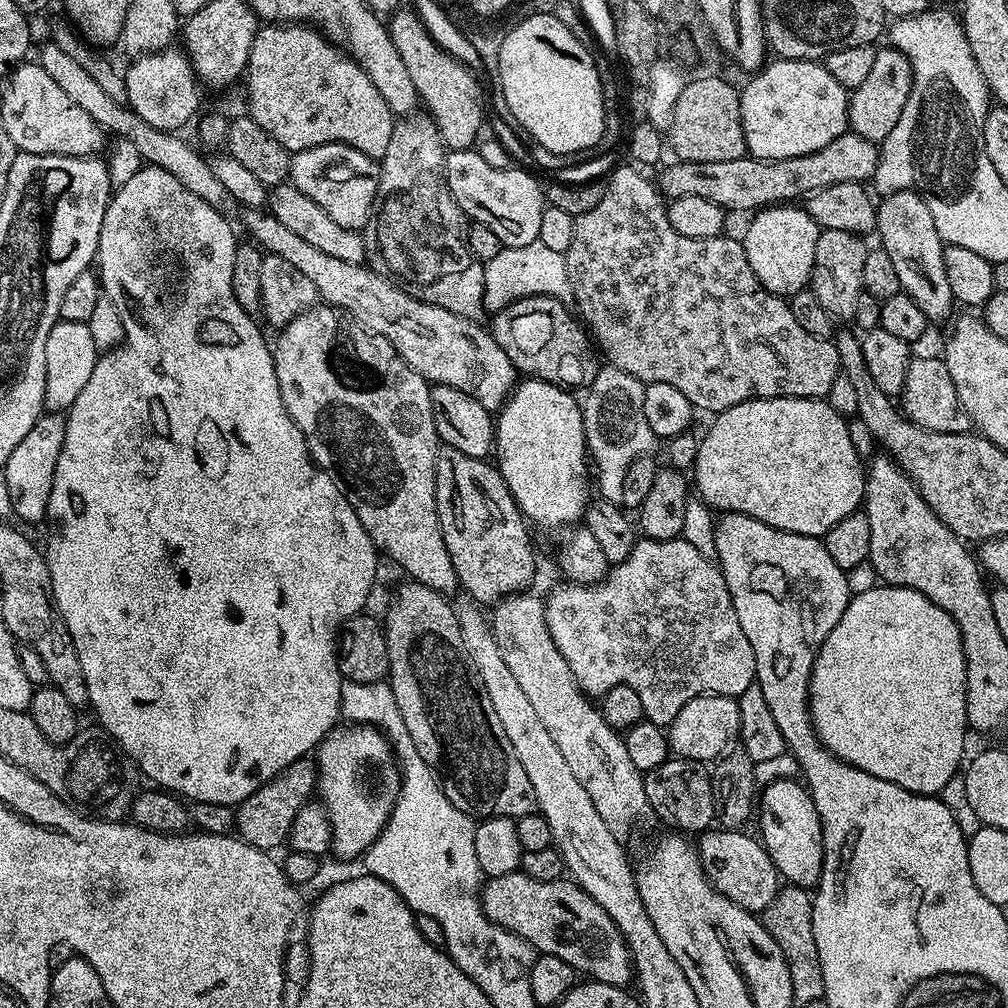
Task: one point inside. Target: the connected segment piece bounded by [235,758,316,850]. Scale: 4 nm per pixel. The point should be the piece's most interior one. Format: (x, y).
(263, 820)

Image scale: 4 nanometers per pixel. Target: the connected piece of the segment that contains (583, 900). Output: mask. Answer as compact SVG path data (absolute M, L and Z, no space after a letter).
M519 870L510 874L493 876L483 885L480 904L484 907L485 918L493 920L499 928L521 936L537 953L562 958L562 962L569 964L581 977L619 988L633 983L632 954L618 926L609 918L606 910L602 910L602 906L598 906L598 902L594 902L594 898L590 898L590 894L586 894L586 890L582 890L579 884L571 879L534 882L534 878L530 878L525 872Z

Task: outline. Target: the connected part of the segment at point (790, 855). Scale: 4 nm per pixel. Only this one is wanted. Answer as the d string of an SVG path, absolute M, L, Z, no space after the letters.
M796 778L769 780L763 785L758 796L758 814L759 810L760 832L758 831L758 836L770 854L777 873L789 885L809 890L815 889L822 874L824 847L822 846L820 815L807 787Z

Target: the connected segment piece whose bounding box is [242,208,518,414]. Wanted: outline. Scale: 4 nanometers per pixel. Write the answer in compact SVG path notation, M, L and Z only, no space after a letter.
M244 208L242 214L244 214L244 228L253 236L249 237L267 255L286 258L290 266L300 271L309 282L314 282L317 297L325 305L338 308L341 313L349 317L352 315L362 327L369 328L376 336L381 336L389 344L388 348L403 358L421 378L432 384L454 386L454 390L462 390L462 394L470 394L475 400L482 402L482 406L486 406L486 410L490 413L499 413L504 407L504 403L512 395L512 390L518 383L518 373L516 367L510 362L510 358L506 358L506 350L498 346L491 331L485 325L483 328L483 323L468 320L465 316L458 314L450 314L450 310L442 310L442 306L415 300L413 296L398 290L398 286L394 286L390 280L379 276L364 264L342 262L340 258L322 254L322 250L315 249L314 246L310 246L310 242L305 242L298 234L293 234L284 223L278 222L278 218L274 218L272 213L264 208Z

